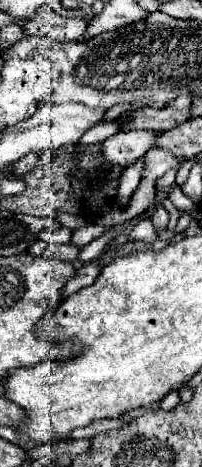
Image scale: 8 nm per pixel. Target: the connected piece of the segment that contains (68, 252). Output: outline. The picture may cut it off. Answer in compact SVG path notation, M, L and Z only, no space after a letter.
M66 244L66 246L48 246L46 254L48 258L58 258L58 260L68 260L68 262L76 262L78 260L78 254L80 254L80 246L72 246L72 244Z

